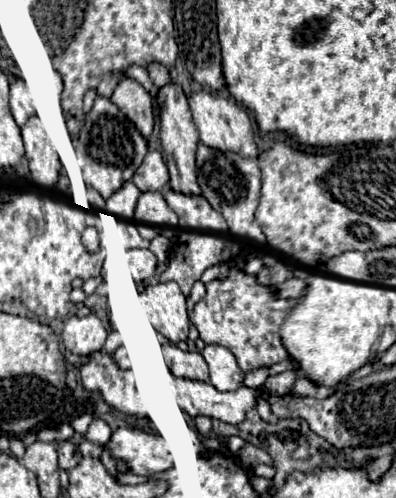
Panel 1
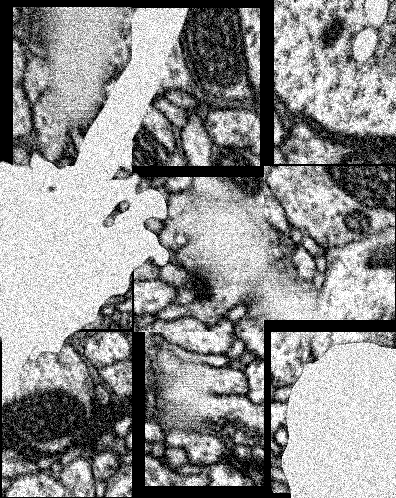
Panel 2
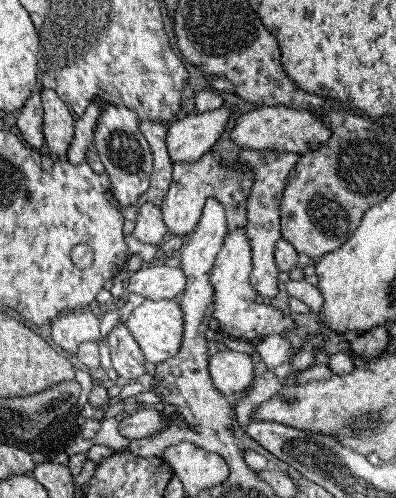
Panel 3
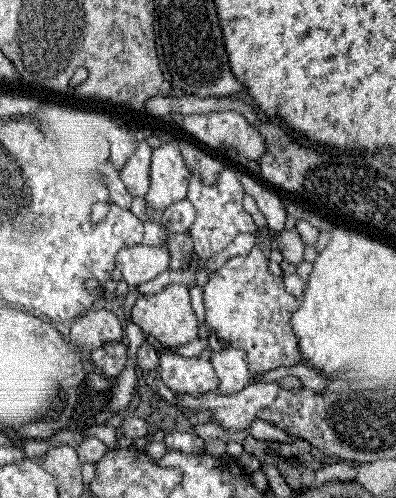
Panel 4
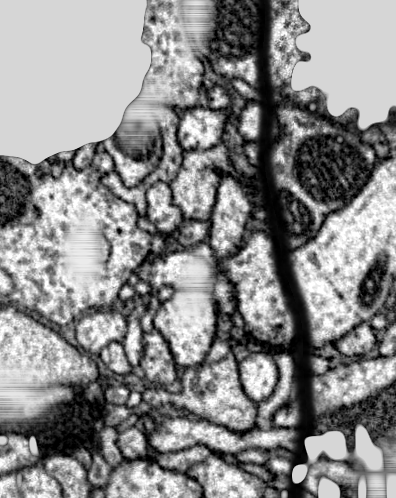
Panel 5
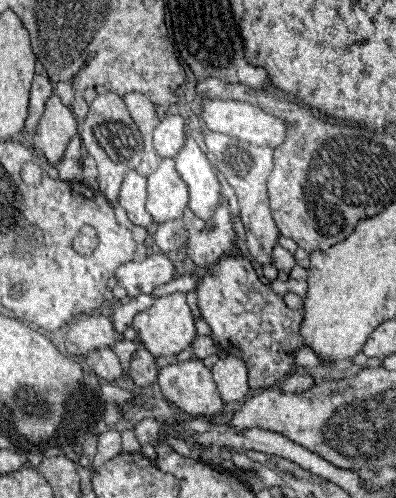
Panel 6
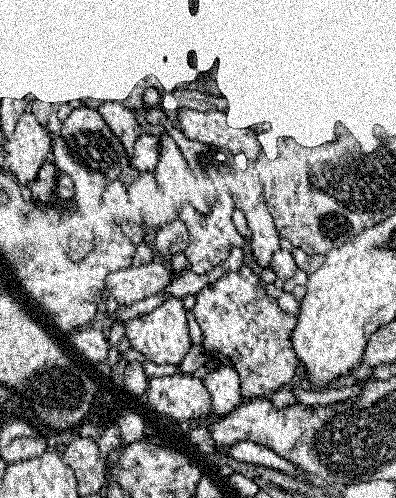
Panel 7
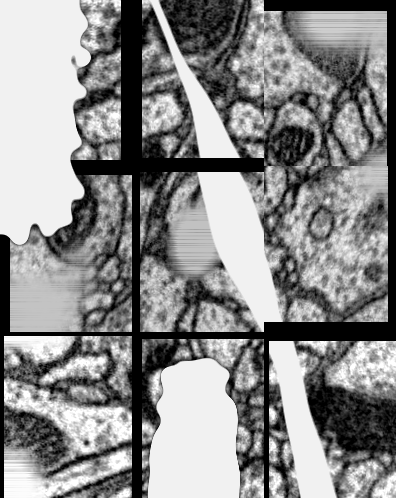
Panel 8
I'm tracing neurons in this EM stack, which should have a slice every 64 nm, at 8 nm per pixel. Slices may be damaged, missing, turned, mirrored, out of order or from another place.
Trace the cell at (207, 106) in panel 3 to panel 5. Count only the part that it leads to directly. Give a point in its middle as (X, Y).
(219, 100)

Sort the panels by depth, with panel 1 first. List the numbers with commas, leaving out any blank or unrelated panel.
1, 2, 4, 7, 6, 8, 5, 3

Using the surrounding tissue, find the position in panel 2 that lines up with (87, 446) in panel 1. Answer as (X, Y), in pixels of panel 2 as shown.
(123, 457)

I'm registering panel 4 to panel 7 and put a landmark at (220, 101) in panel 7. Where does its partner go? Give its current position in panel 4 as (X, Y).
(233, 102)

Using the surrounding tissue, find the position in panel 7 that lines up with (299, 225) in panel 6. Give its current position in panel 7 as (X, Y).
(300, 229)

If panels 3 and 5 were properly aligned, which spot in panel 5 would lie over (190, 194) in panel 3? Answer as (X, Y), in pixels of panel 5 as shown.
(205, 179)

